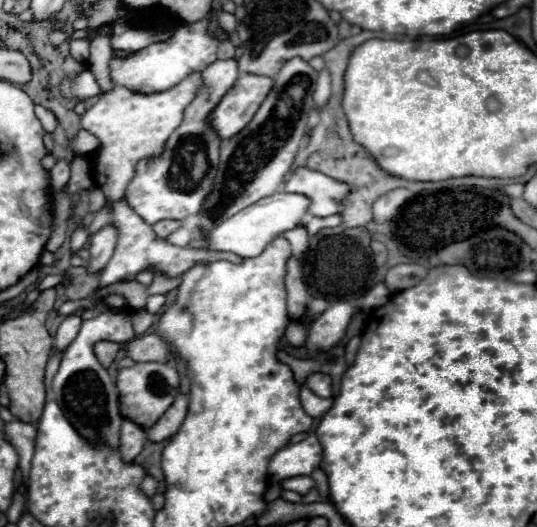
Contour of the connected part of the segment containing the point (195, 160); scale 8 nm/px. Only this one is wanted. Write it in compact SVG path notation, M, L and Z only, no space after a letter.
M216 60L208 64L202 72L202 86L196 90L194 100L184 110L182 124L168 138L168 150L164 150L164 158L156 158L156 162L148 162L148 166L140 166L136 170L136 178L128 184L126 198L132 210L140 214L148 224L156 224L160 220L184 220L186 216L198 214L208 194L212 192L216 170L218 170L218 152L222 138L208 122L214 108L220 104L224 94L234 86L238 72L238 62Z

